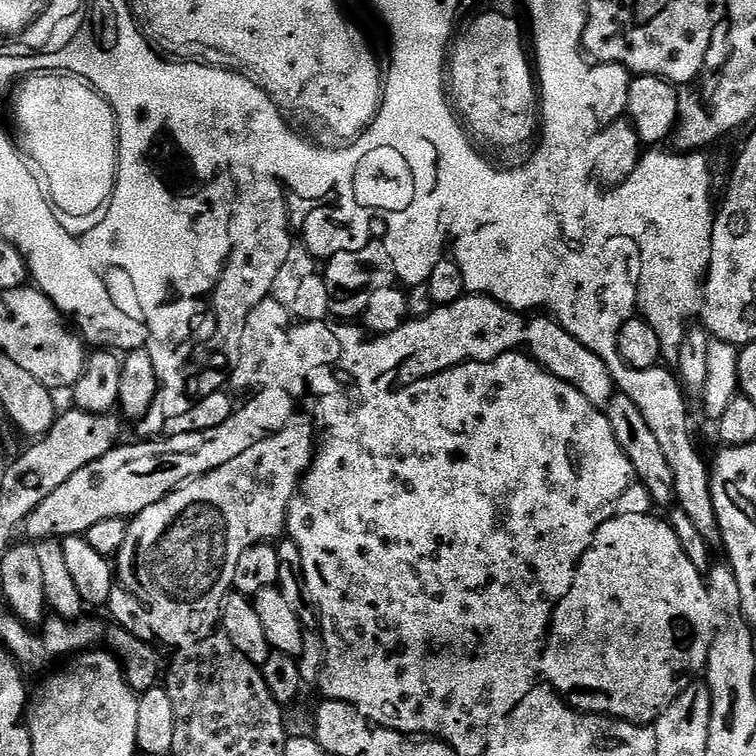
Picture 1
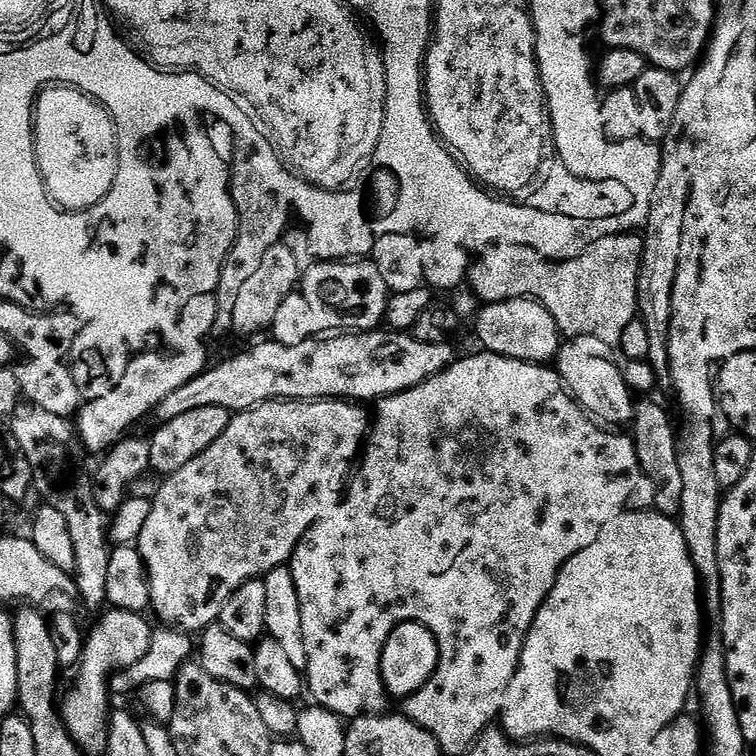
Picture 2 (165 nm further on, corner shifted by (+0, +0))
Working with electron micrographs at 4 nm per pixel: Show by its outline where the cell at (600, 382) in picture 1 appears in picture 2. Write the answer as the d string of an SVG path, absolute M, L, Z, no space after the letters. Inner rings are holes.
M507 300L484 304L481 309L476 316L476 336L486 351L527 364L547 365L555 361L562 343L562 333L546 306L536 300Z

